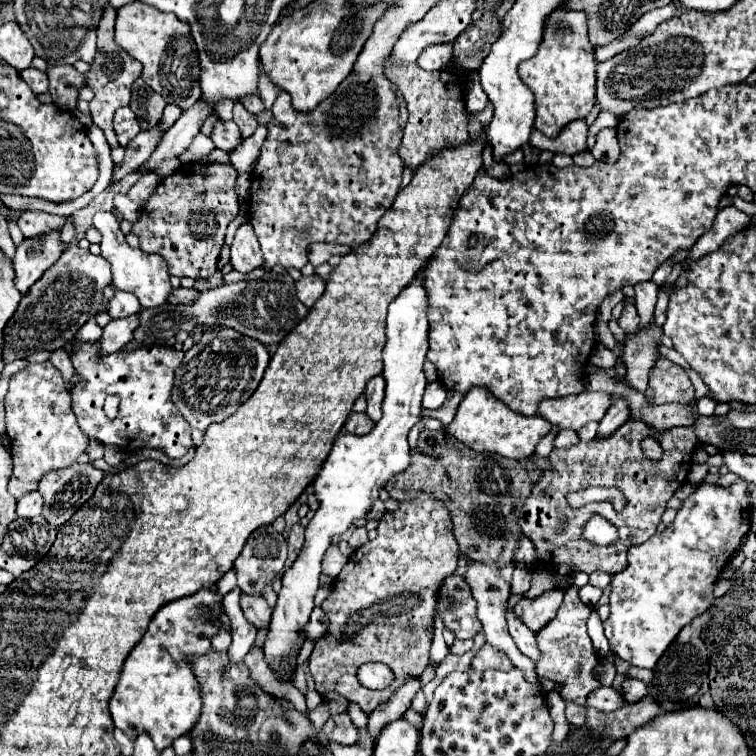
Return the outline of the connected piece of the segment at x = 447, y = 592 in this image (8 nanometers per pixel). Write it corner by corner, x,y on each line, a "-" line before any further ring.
450,576
444,582
438,594
438,610
442,610
442,606
444,626
450,628
456,638
468,640
480,632
480,622
476,622
476,604
472,602
472,594
468,594
468,586
464,586
464,578

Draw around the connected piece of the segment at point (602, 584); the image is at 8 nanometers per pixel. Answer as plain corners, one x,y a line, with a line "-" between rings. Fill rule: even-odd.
598,570
598,572
592,572
592,574
590,574
590,584
596,586
596,588
602,588
602,590
604,590
604,588
610,584
610,578
612,578
612,576
610,576
608,572

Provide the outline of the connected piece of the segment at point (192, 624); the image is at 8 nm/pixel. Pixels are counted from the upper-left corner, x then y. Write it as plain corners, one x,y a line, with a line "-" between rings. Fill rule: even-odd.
206,588
194,596
180,598
180,600
174,600
174,602
162,606
156,612
156,616
150,620
150,626
148,626
144,638
126,656
122,672
120,672
120,680
108,702
114,726
120,728
130,740
138,738
140,734
148,734
152,738
156,750
162,752
164,748
172,746
172,742
176,738
188,734
188,730
196,724
196,718
200,716
200,706
202,706
200,688
198,688
198,682
196,682
186,658
190,654
210,650
210,638
222,630
222,624
220,624
222,614
224,614
224,608
218,602
218,596
210,588

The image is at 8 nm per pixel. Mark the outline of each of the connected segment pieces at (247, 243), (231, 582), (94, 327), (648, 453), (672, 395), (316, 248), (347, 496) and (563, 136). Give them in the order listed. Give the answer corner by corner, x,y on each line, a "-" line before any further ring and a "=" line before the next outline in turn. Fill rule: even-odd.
248,222
238,228
230,250
232,250
230,252
230,266
232,266
232,270
236,270
240,274
248,274
248,272
264,266
264,256
260,252
254,230
=
230,570
228,574
224,574
224,578
216,584
216,588
214,588
214,592
220,596
220,600
228,594
228,592
232,592
236,588
236,574
234,574
234,570
=
90,318
84,326
78,331
75,339
74,352
82,346
85,342
94,342
98,340
102,335
102,328
96,323
96,321
=
646,438
642,442
642,450
644,450
644,456
650,458
650,460
654,460
654,462
658,462
660,456
662,456
662,448
660,448
660,444
654,438
=
658,358
650,372
650,386
644,392
650,404
664,404
664,402
682,402
690,404
694,400
694,386
688,374
672,364
666,358
=
314,244
310,246
308,258
314,266
318,266
316,262
326,262
330,256
344,256
346,254
346,246
332,246
332,244
=
424,270
418,274
416,280
412,280
412,286
408,286
406,290
402,290
402,294
388,306
388,320
386,320
386,338
388,344
384,348
384,380
386,380
385,397
382,403
383,416
378,420
378,424
364,436
354,436
354,434
340,434
334,440
334,446
326,458
326,462
322,464
320,474
314,480
314,494
318,496
320,508
316,510
314,518
310,520
308,528
306,528
306,542
296,558
296,562
290,566
290,570
284,572
282,576
282,590
278,592
278,602
274,606
272,612
272,620
268,626
268,636
264,642
264,654
266,654
266,662
268,666
278,672
280,680
294,680
294,672
296,672
296,658
300,654
300,648
306,640
306,624
310,620
310,612
314,608
314,594
320,586
320,562
322,556
326,552
326,548
332,542
332,536
340,536
344,534
354,520
364,518
364,514
370,510
372,502
378,498
380,488
384,488
384,482
388,482
388,478
394,478
396,474
400,474
404,470
404,466
408,466
410,462
410,446
408,446
408,432
410,428
416,424
422,408
422,396
424,396
424,388
426,388
426,378
424,378
424,370
422,364
426,360
426,352
428,352
428,318
426,318
426,306
428,306
428,298
426,298
426,290
422,286
424,280
=
574,120
570,122
556,138
548,138
540,134
538,130
532,130
530,144
536,146
538,150
548,150
552,154
562,152
568,156
576,156
580,152
586,152
586,138
588,138
588,126
584,120

